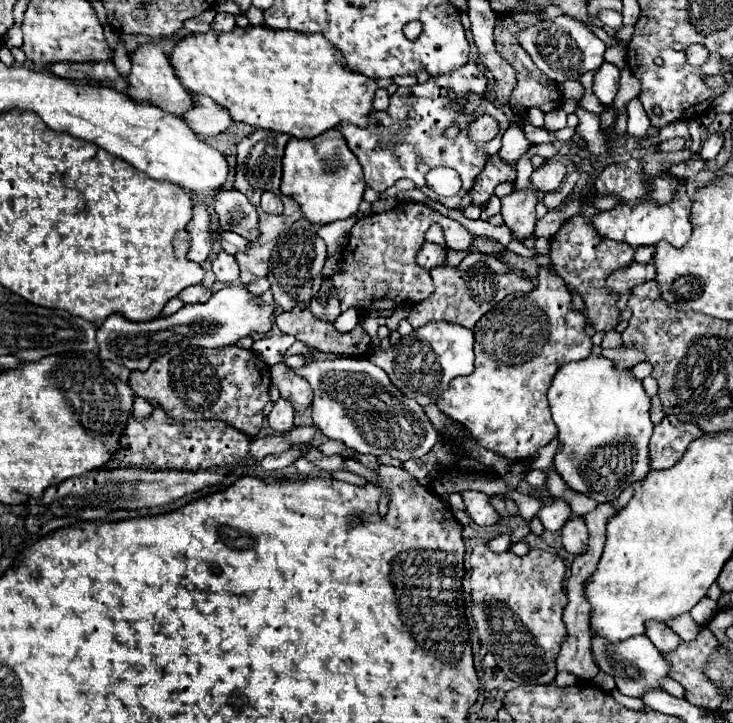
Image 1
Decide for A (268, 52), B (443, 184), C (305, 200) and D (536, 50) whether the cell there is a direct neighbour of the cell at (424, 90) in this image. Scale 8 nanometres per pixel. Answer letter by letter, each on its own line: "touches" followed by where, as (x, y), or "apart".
A: touches (356, 124)
B: touches (436, 192)
C: touches (353, 154)
D: apart

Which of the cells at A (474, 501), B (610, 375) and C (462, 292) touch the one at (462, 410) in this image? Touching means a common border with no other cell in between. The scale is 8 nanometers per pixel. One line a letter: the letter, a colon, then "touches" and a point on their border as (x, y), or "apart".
A: apart
B: touches (549, 387)
C: touches (499, 302)

